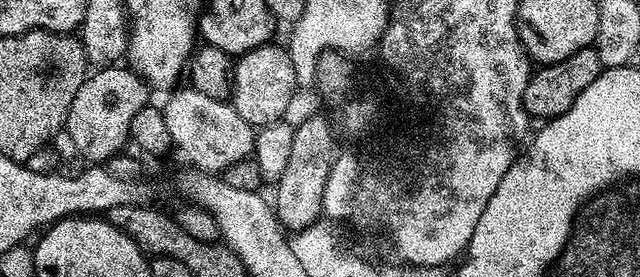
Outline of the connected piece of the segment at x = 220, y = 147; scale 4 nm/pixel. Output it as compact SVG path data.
M180 86L162 104L166 130L170 130L175 151L180 151L189 160L193 169L209 174L223 174L226 166L247 160L252 156L256 141L253 125L247 124L238 110L228 100L210 98L202 90Z

